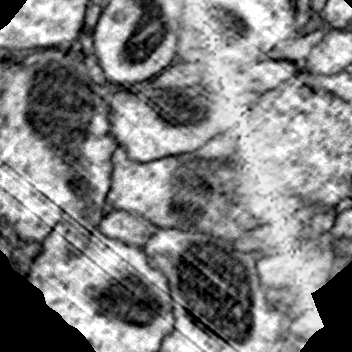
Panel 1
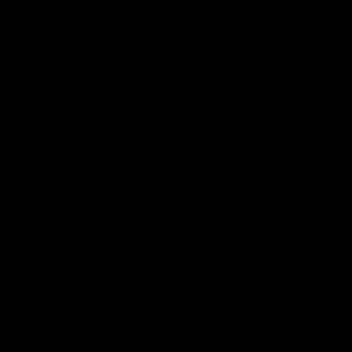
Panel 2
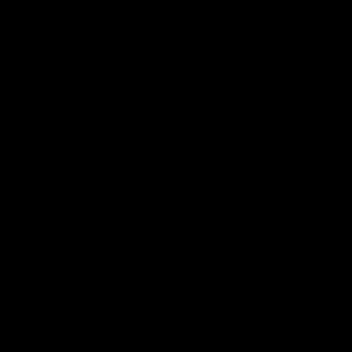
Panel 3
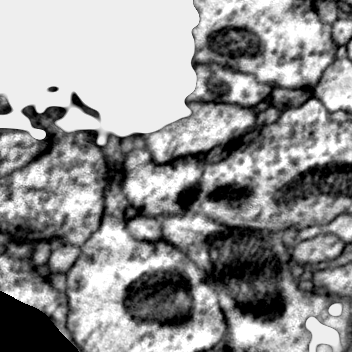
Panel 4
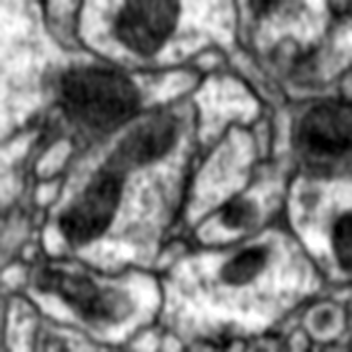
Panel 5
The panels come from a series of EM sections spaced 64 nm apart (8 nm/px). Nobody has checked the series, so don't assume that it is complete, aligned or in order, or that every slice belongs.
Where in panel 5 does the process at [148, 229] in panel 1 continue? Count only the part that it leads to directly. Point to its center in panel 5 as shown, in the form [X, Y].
[210, 60]

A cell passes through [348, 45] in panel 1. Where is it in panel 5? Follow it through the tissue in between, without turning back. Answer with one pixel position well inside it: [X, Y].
[145, 344]

